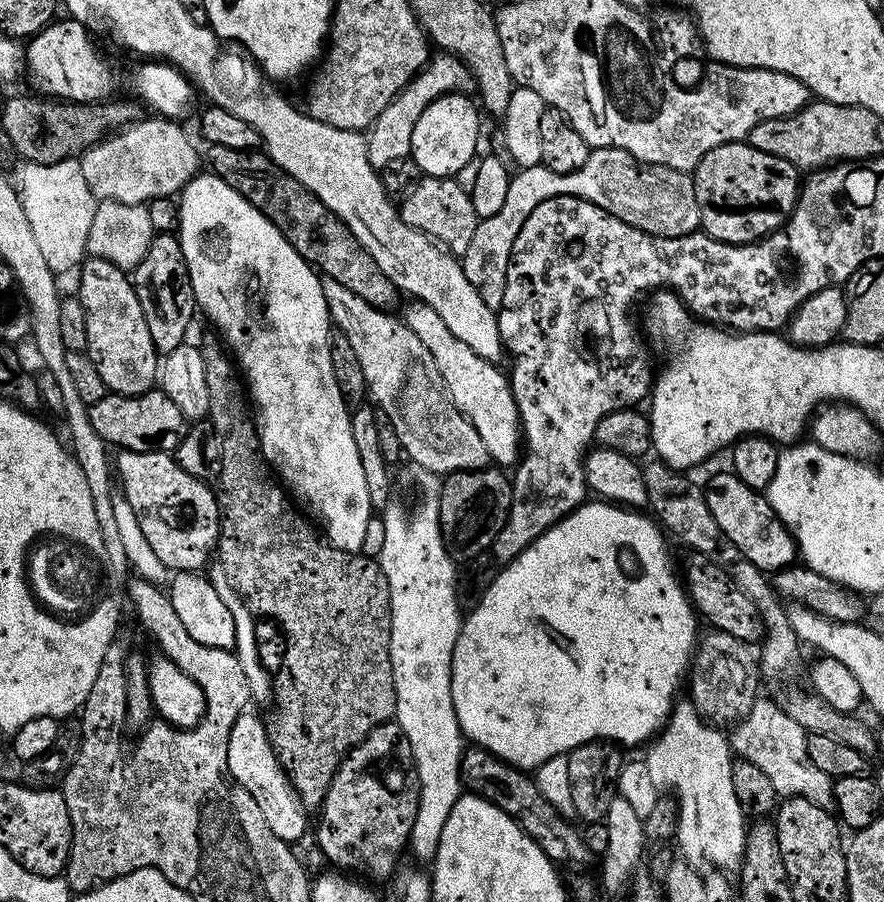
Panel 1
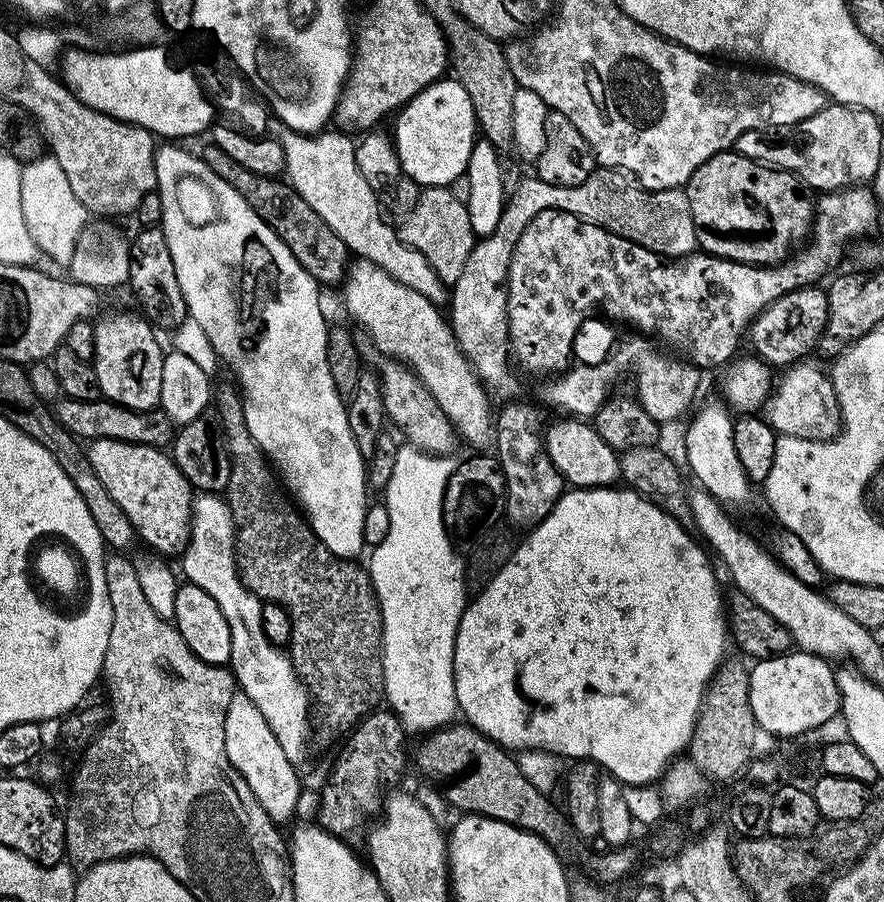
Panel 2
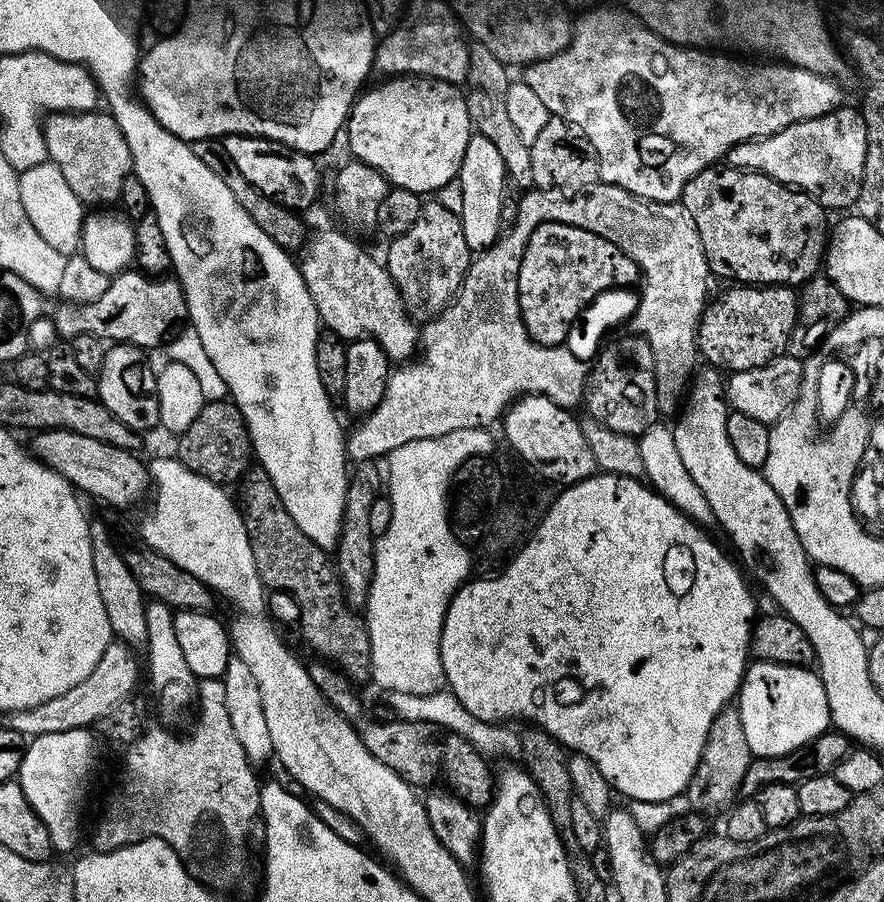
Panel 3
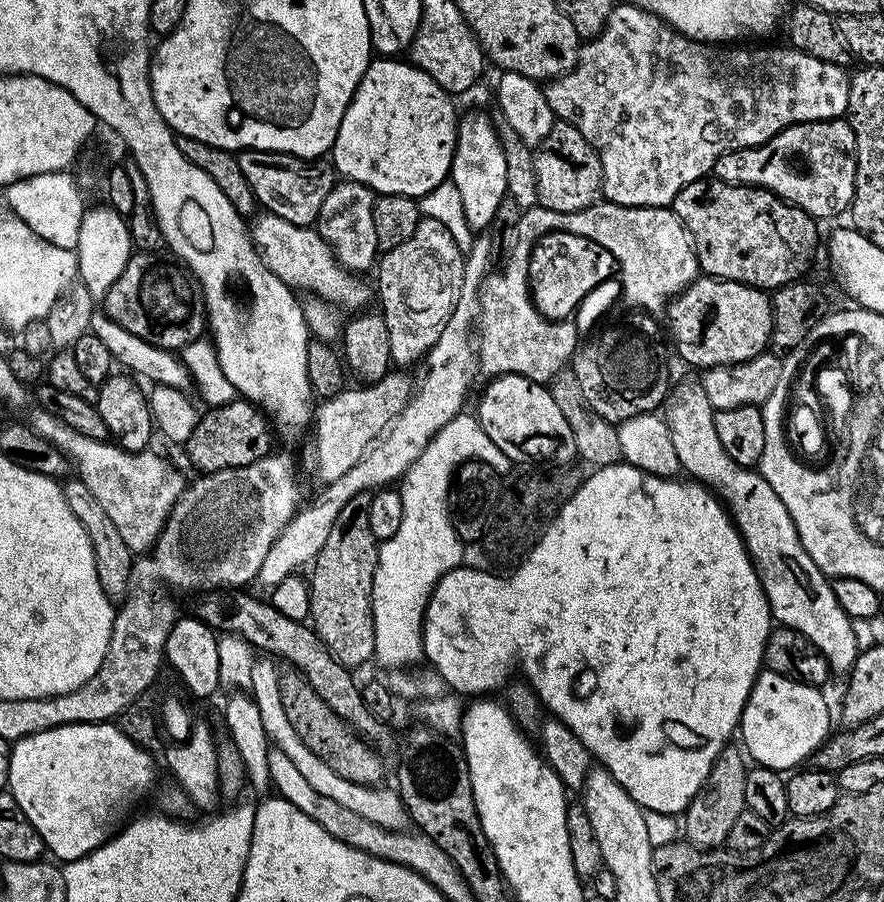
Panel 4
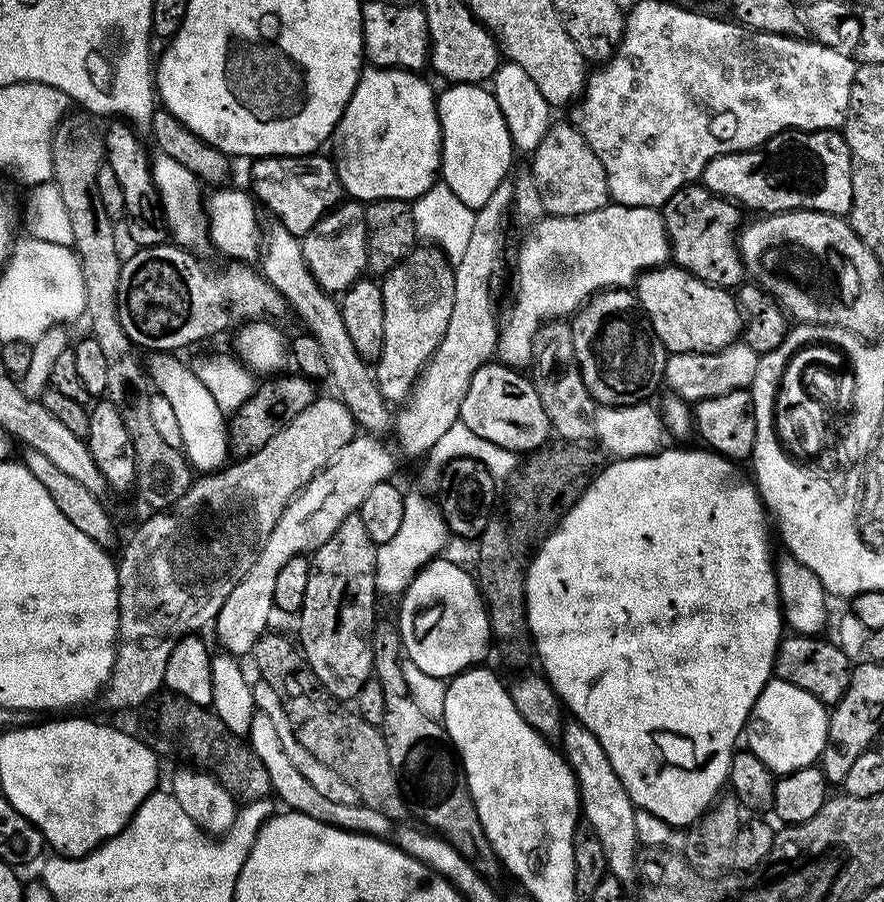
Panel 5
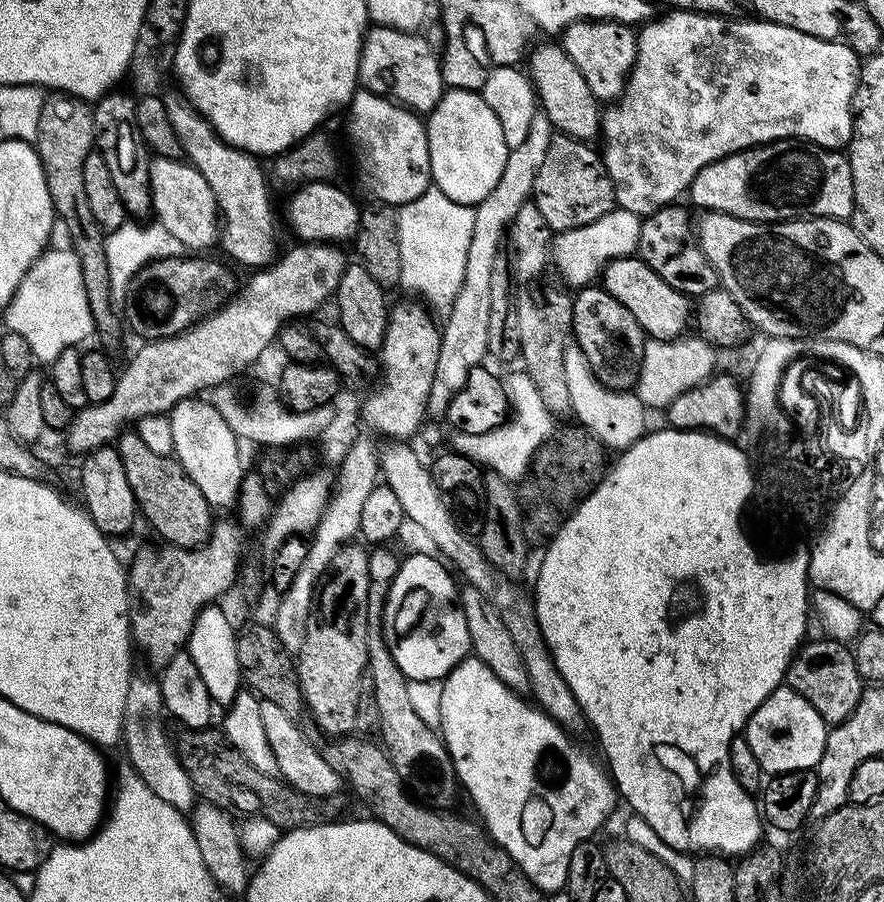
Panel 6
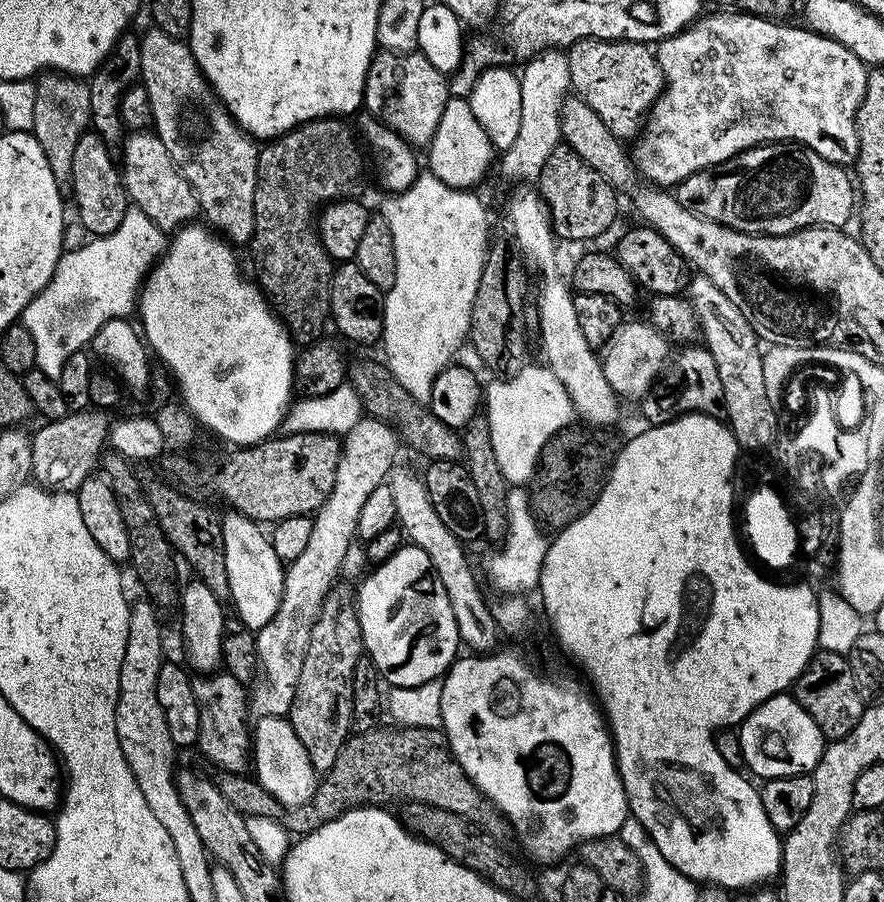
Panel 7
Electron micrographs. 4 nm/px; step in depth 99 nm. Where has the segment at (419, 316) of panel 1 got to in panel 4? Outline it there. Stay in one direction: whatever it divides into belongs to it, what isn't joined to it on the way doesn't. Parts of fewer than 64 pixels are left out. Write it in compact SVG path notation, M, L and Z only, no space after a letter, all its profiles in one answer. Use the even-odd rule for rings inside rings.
M264 212L251 221L250 235L260 259L289 288L301 293L304 291L308 296L317 296L333 309L348 314L369 307L368 299L374 296L369 281L367 284L357 273L341 266L315 227L286 222L286 218L278 218L273 212Z

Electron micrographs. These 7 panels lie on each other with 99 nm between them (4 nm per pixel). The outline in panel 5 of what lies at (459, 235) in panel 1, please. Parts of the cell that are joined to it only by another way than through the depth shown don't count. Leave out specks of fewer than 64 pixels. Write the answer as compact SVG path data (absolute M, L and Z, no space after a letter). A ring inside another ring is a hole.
M416 246L404 260L382 276L382 306L386 310L384 325L386 338L382 342L382 354L375 365L376 385L385 400L389 402L407 401L416 385L420 372L428 365L438 342L442 342L442 334L446 334L446 322L450 322L450 314L454 310L454 268L447 256L435 246Z

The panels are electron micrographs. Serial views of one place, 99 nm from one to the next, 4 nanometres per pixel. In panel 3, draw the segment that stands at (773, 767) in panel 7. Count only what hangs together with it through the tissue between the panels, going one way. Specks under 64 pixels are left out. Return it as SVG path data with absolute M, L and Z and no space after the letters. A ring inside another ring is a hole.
M749 663L740 681L738 707L753 757L790 754L830 728L824 683L808 666Z

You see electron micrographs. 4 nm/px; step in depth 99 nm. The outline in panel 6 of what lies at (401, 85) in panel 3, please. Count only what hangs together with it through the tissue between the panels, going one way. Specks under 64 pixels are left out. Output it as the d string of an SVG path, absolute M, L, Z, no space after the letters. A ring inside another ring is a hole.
M360 90L352 97L346 115L348 140L352 143L352 156L356 159L356 176L360 179L361 186L372 195L370 197L373 201L399 206L414 202L414 198L428 191L432 184L428 130L425 121L417 113L408 111L403 104L397 104L386 96Z

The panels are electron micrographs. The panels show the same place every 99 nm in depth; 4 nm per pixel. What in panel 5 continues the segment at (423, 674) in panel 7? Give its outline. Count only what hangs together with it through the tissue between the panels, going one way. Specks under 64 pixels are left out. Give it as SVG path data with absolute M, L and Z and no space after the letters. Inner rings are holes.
M437 558L430 561L426 567L416 573L415 578L408 583L408 588L399 597L400 643L407 663L418 666L426 674L434 674L438 679L447 681L460 672L467 672L481 663L480 660L488 652L488 643L493 643L492 627L488 621L488 607L484 605L484 598L480 595L477 581L473 573L459 568L452 560Z

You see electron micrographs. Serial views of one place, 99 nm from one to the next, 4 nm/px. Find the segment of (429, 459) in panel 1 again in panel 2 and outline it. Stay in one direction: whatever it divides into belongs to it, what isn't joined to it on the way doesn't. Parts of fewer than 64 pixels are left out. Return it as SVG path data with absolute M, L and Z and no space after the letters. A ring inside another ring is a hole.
M388 358L383 362L385 364L378 368L378 375L384 390L384 411L387 419L391 423L393 420L404 431L403 439L411 447L418 448L422 452L431 452L433 456L451 453L452 447L458 444L457 433L438 406L436 399L430 394L428 387L411 368L401 364L400 361Z

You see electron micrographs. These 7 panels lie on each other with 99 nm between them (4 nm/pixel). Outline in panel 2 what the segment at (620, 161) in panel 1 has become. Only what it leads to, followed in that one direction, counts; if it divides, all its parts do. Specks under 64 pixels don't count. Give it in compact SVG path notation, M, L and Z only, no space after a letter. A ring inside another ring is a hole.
M597 167L596 171L590 174L590 178L586 178L586 182L573 188L550 186L550 182L542 182L535 178L522 181L513 192L511 189L502 214L498 218L498 226L494 226L492 232L481 235L474 250L470 250L470 258L466 258L466 267L462 270L462 275L450 288L450 323L452 333L456 336L456 345L480 377L480 383L495 395L497 392L500 396L508 396L516 388L517 373L510 363L508 346L508 271L514 258L514 246L518 246L518 238L522 238L522 230L526 230L526 226L530 226L530 222L534 222L534 218L538 218L542 210L562 210L580 216L584 220L589 220L591 224L602 226L638 246L646 246L646 250L658 252L665 258L683 258L697 251L694 214L690 214L690 202L684 188L649 192L648 189L639 186L627 188L624 184L616 184L616 176L617 169Z

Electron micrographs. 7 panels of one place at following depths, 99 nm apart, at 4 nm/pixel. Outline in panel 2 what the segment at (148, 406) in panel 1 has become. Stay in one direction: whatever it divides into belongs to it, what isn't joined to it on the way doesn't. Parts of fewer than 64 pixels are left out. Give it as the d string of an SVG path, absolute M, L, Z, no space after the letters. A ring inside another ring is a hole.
M60 398L55 401L56 420L73 436L84 442L110 438L118 442L134 442L151 448L167 449L174 439L172 419L163 410L139 412L126 406L118 406L113 400L70 400Z

